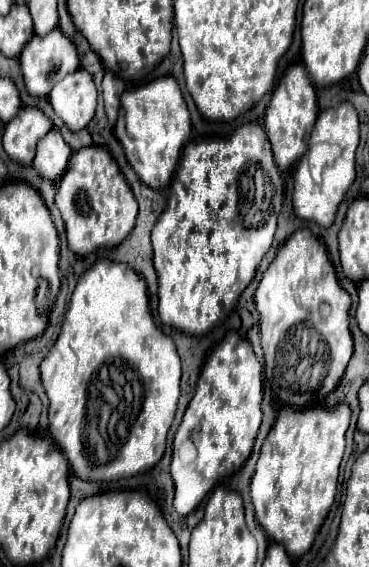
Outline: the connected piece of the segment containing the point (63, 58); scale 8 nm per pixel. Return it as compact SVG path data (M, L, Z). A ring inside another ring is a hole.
M51 31L45 37L37 37L33 35L33 39L25 45L25 49L21 51L21 73L25 79L25 89L29 91L29 95L33 97L47 97L49 91L53 89L55 83L59 83L63 79L63 75L73 73L79 69L79 59L77 59L77 49L73 47L73 43L69 43L69 39L65 39L65 35L61 35L61 31Z

